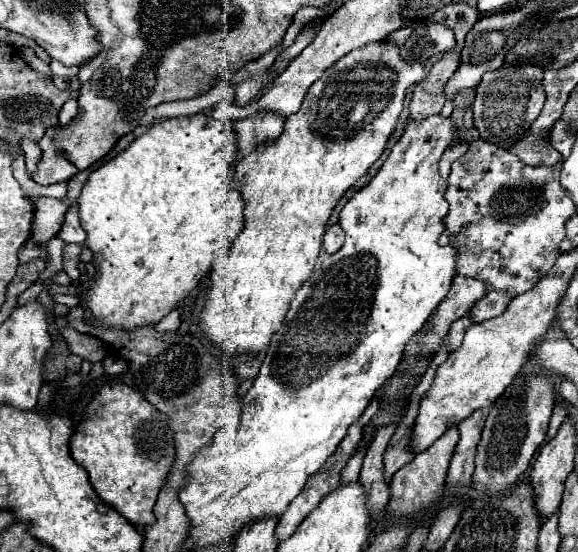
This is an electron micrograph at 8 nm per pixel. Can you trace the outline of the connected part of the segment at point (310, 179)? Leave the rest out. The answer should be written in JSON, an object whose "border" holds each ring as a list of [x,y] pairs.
{"border":[[[381,40],[355,48],[329,66],[319,82],[309,88],[299,112],[285,118],[285,128],[279,138],[263,142],[237,164],[235,188],[241,190],[245,200],[243,232],[233,240],[229,254],[219,260],[219,266],[211,268],[211,290],[207,294],[205,310],[201,312],[203,334],[211,342],[221,344],[225,354],[241,350],[259,352],[269,344],[269,338],[279,330],[289,310],[293,294],[311,276],[333,208],[345,190],[351,188],[355,180],[383,154],[403,110],[407,88],[423,78],[423,64],[405,62],[397,44]]]}

